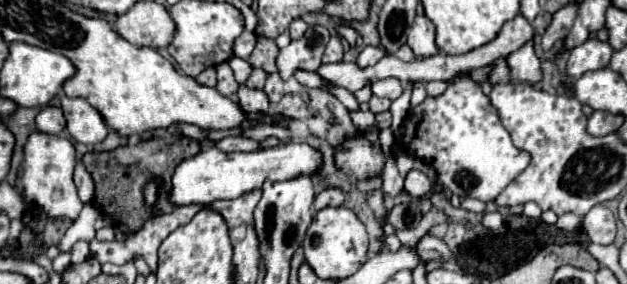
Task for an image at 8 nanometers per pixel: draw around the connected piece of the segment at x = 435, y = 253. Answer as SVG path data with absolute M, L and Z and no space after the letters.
M426 233L416 245L414 245L414 251L418 253L418 257L422 259L422 261L432 261L432 259L450 259L450 249L448 249L448 245L442 241L442 239L438 239L438 237L434 237L434 235L430 235L430 233Z

